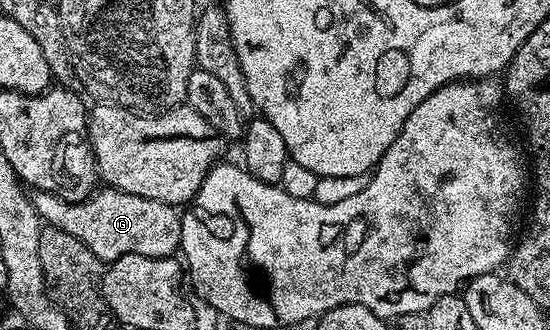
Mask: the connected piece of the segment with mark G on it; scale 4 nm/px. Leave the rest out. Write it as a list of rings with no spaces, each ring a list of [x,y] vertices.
[[[98,188],[90,197],[79,202],[69,202],[43,190],[34,190],[32,199],[36,212],[46,226],[55,226],[60,232],[68,232],[68,236],[76,236],[76,240],[80,240],[80,244],[84,244],[90,249],[104,264],[115,262],[120,260],[120,256],[129,254],[172,258],[179,253],[182,245],[181,213],[175,207],[164,204],[160,200],[148,200],[148,196],[136,196],[132,192],[113,188]]]

